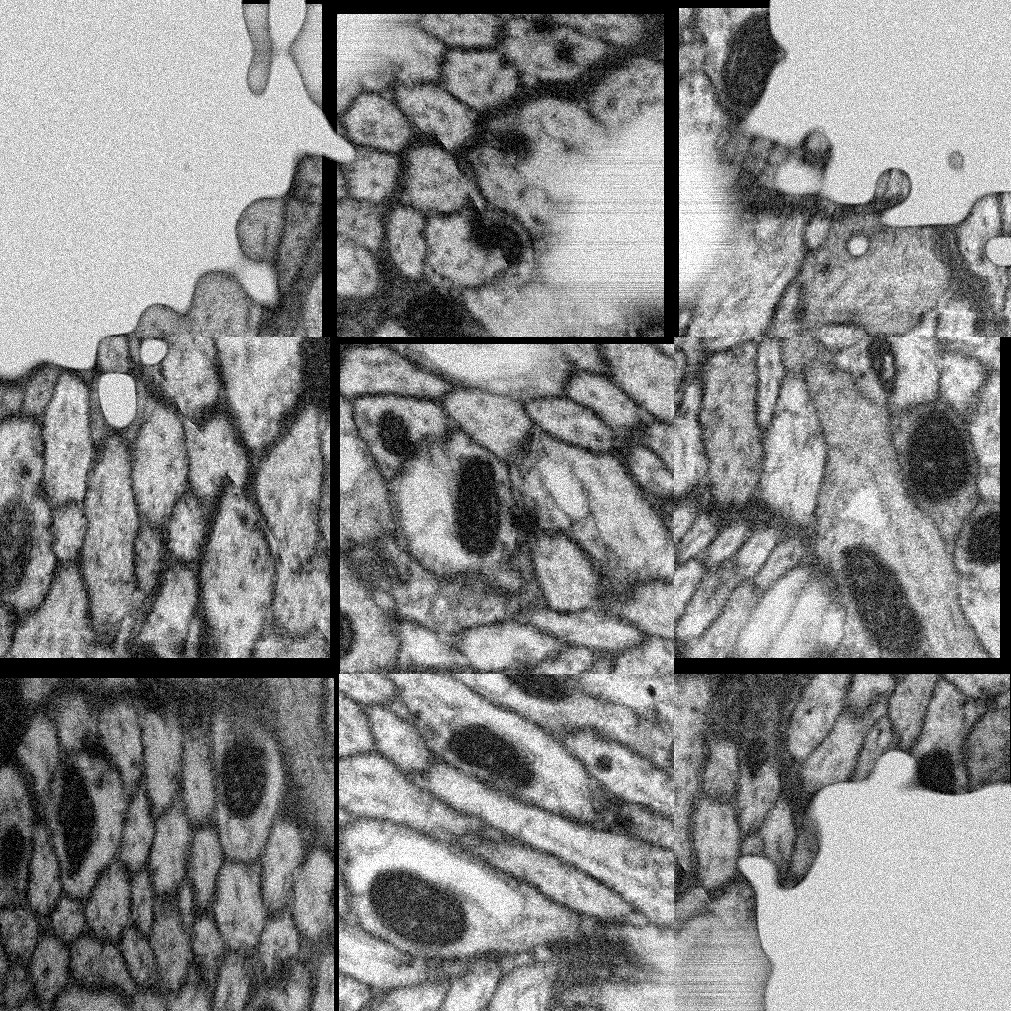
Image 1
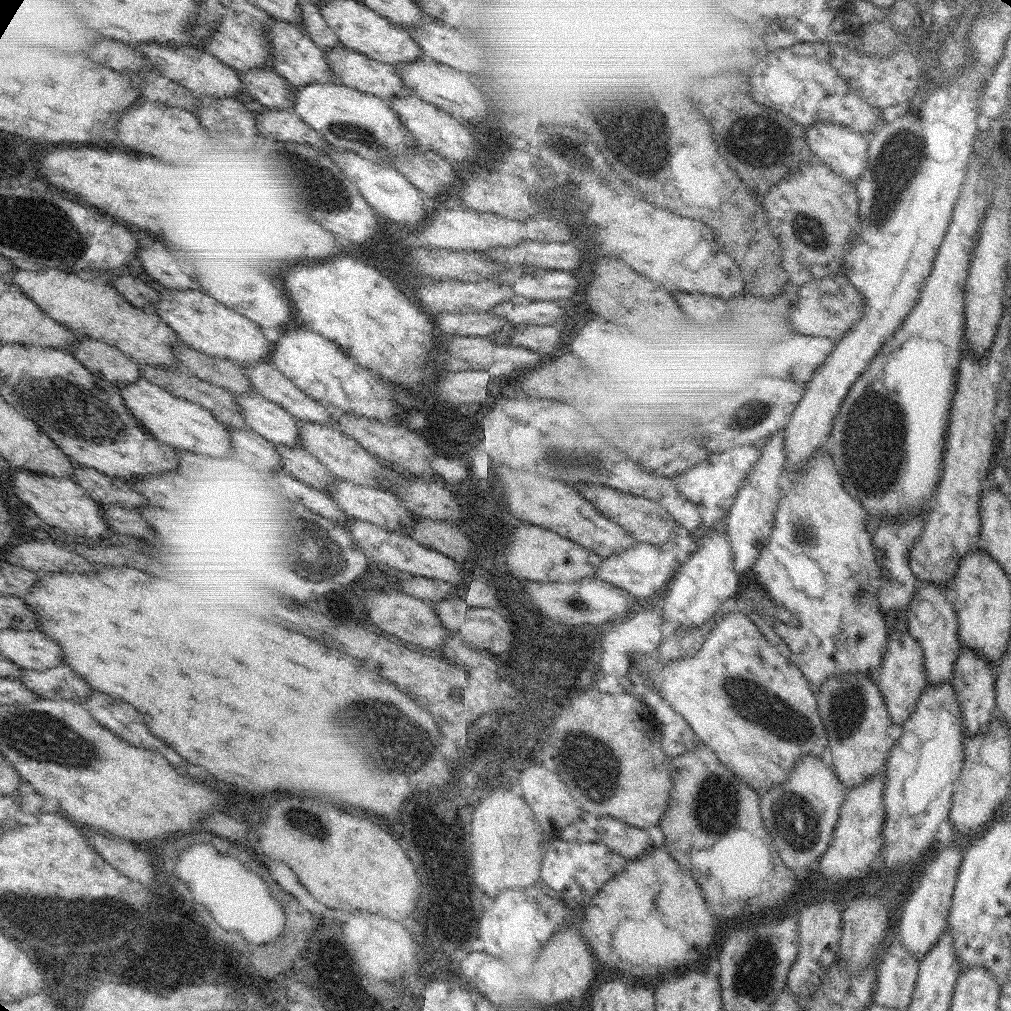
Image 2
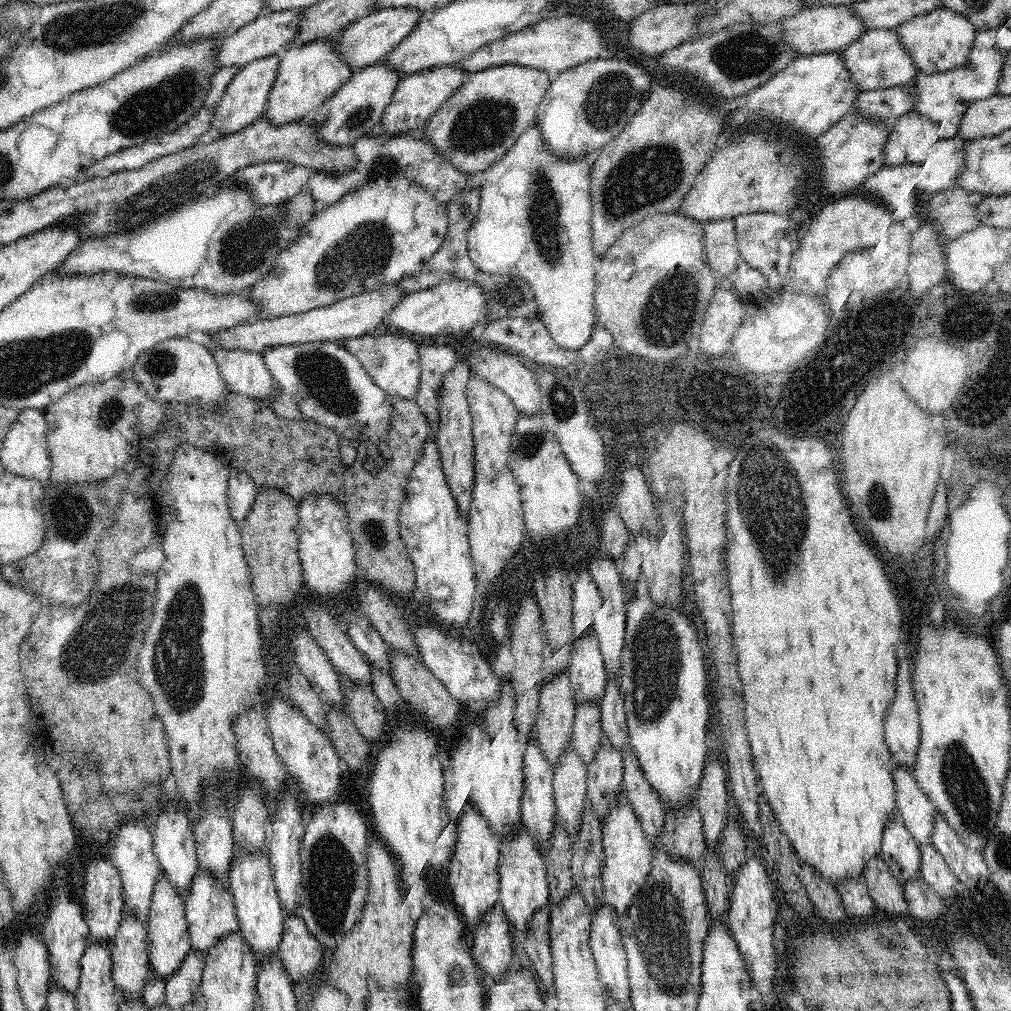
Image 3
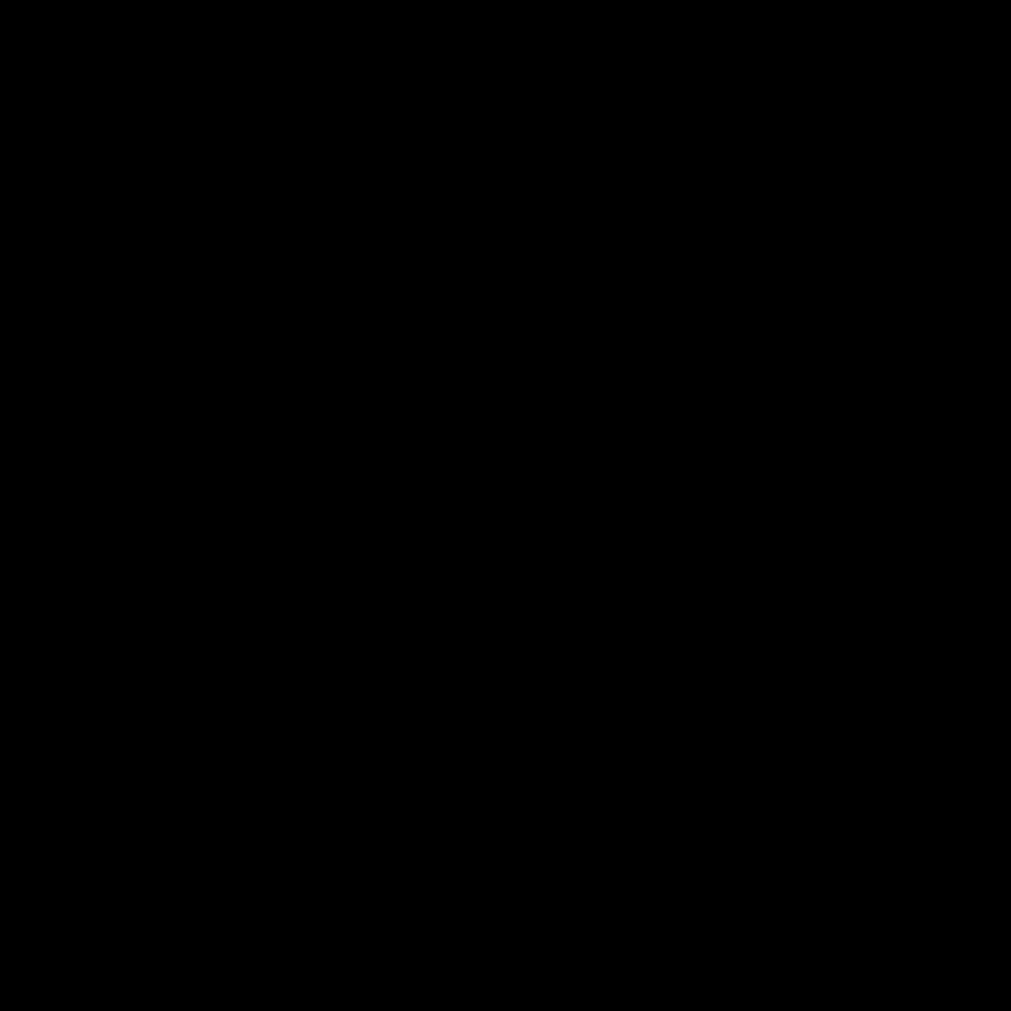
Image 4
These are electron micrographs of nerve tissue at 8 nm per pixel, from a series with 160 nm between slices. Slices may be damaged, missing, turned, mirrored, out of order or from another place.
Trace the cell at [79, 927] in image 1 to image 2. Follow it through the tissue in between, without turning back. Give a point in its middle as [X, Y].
[268, 88]

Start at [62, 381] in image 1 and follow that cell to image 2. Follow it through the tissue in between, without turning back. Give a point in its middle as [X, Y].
[185, 426]

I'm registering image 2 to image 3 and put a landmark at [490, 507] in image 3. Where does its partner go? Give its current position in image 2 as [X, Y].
[520, 494]

